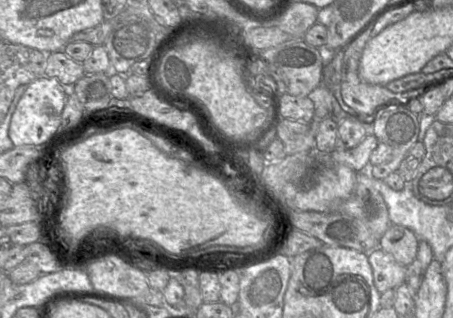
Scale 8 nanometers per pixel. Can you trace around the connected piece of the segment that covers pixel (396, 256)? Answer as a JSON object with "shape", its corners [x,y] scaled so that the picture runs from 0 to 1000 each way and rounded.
{"shape":[[[865,704],[843,739],[834,777],[890,836],[905,833],[923,789],[925,748],[905,720]]]}

